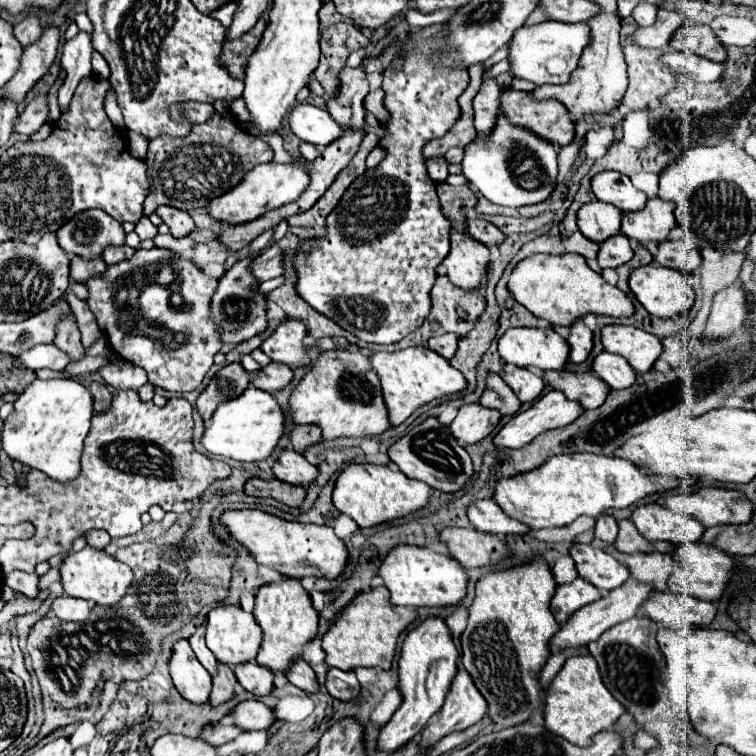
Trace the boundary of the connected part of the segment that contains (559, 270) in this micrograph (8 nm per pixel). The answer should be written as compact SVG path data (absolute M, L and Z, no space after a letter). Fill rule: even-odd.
M532 255L520 261L508 281L512 295L538 319L550 325L572 327L576 319L584 315L608 315L608 317L630 317L634 313L632 301L614 285L606 283L602 275L594 273L586 259L580 255Z

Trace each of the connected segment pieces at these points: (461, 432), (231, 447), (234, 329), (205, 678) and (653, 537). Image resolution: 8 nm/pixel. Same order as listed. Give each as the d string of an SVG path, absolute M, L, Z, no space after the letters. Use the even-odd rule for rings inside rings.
M464 405L450 425L450 431L462 445L476 445L484 437L494 435L500 419L502 415L498 411L488 411L482 405Z
M250 387L250 391L244 391L240 397L220 403L214 417L204 425L202 445L210 455L230 457L236 461L264 461L274 453L284 435L284 413L270 393Z
M262 251L252 253L246 259L240 259L230 271L226 271L220 279L218 291L212 297L210 309L212 309L212 319L216 321L218 327L222 327L222 335L224 335L224 343L242 343L258 333L262 333L268 327L266 321L266 295L258 293L260 283L254 279L252 271L250 271L250 263L260 255Z
M176 641L174 653L170 659L170 675L178 689L178 693L196 705L208 703L212 677L204 667L200 667L200 661L192 655L192 649L188 647L188 641Z
M642 505L632 513L632 521L640 535L648 541L668 543L696 543L704 527L688 513L672 513L662 505Z

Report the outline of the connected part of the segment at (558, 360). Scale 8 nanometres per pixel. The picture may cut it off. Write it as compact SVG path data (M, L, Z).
M512 329L498 339L498 353L514 367L562 371L568 363L568 343L552 329Z

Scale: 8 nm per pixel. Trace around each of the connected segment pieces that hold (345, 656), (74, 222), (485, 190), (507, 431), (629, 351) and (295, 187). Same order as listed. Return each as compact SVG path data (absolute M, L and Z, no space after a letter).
M374 587L372 591L358 593L354 601L344 607L340 619L322 637L322 649L326 651L326 663L342 671L354 671L356 667L378 667L388 671L396 653L396 641L400 633L418 619L418 611L410 607L396 607L390 603L386 587Z
M88 209L74 215L64 227L60 227L58 243L60 247L82 259L102 257L106 247L120 247L126 243L126 233L122 225L106 215L104 211Z
M498 115L498 121L496 121L496 129L488 135L488 137L478 137L478 139L474 139L470 145L466 145L466 149L464 149L464 161L462 161L462 173L464 173L464 177L470 181L470 183L474 183L476 187L478 187L478 191L488 199L488 201L492 201L492 203L496 203L496 205L506 205L506 207L524 207L524 205L536 205L536 203L542 203L542 201L546 201L550 195L552 195L552 191L556 189L556 175L558 175L558 165L556 165L556 157L558 157L558 151L556 151L556 147L548 147L548 143L540 143L540 139L536 139L534 135L528 135L528 131L516 131L516 127L508 127L508 123L504 123L504 119L500 119L500 115Z
M548 391L530 409L514 415L494 437L498 447L520 449L532 443L540 433L566 427L584 413L578 401L566 399L562 391Z
M630 325L604 327L602 343L608 353L620 353L636 373L650 371L654 361L662 355L662 343L658 337Z
M264 163L260 167L254 167L254 171L248 173L248 179L244 179L244 183L240 183L232 191L212 199L212 203L208 203L206 209L208 209L210 217L220 223L242 225L242 223L262 217L266 211L272 211L286 203L296 201L296 197L300 197L306 187L308 187L308 173L304 171L302 165Z

